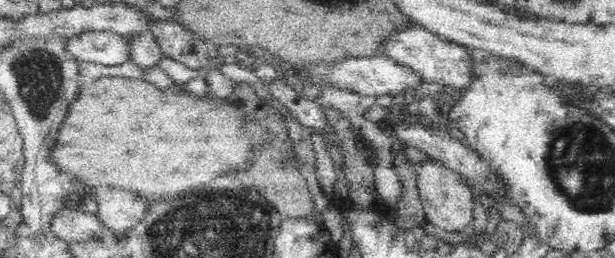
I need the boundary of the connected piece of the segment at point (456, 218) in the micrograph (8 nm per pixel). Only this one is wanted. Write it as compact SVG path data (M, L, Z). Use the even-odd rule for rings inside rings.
M427 159L421 163L421 166L416 165L415 172L419 197L425 213L425 222L446 231L459 231L459 233L463 233L463 229L467 229L469 225L475 223L473 199L477 193L457 171L447 168L441 162Z

